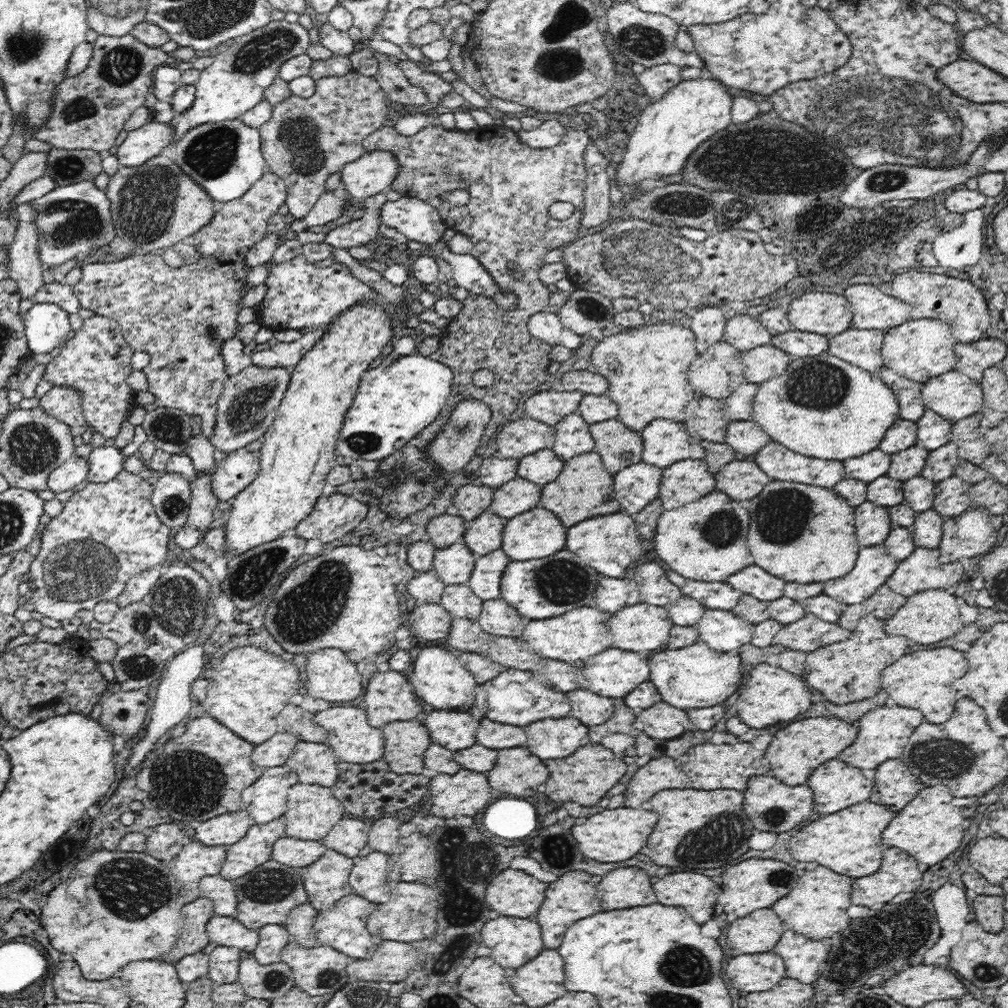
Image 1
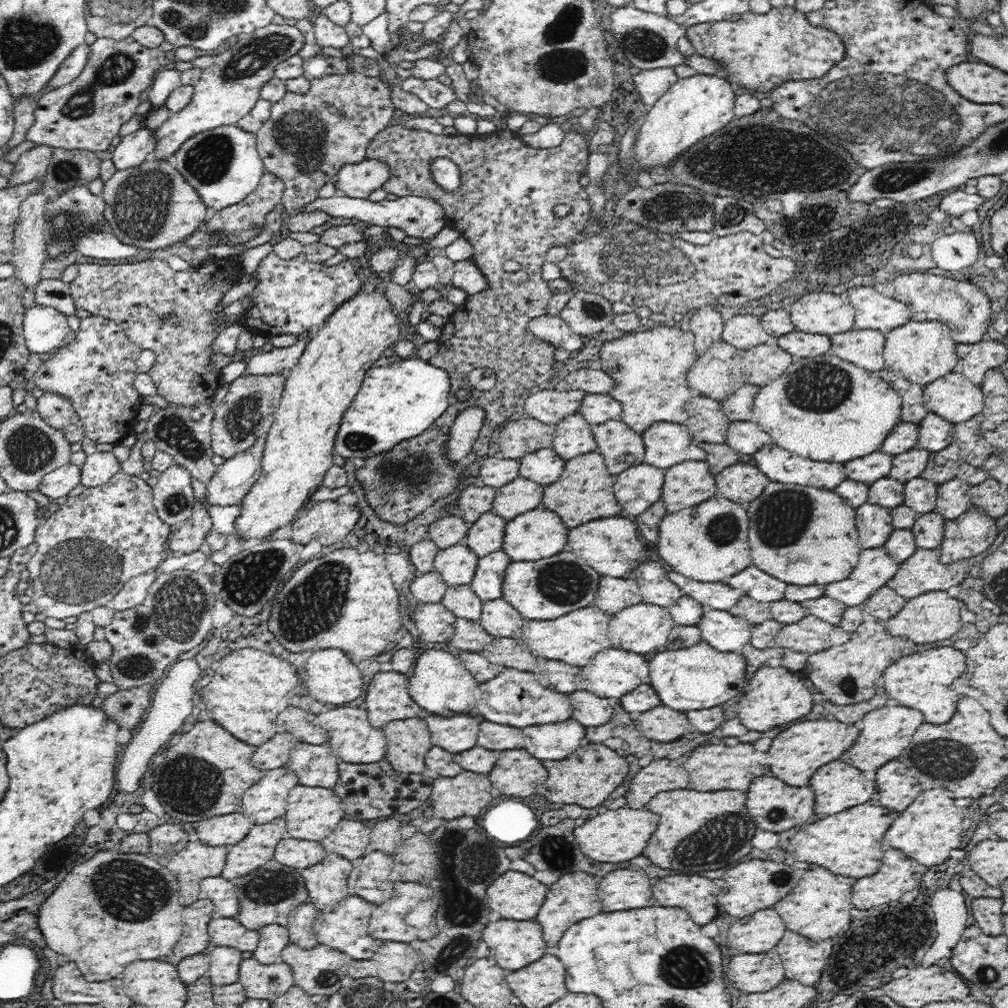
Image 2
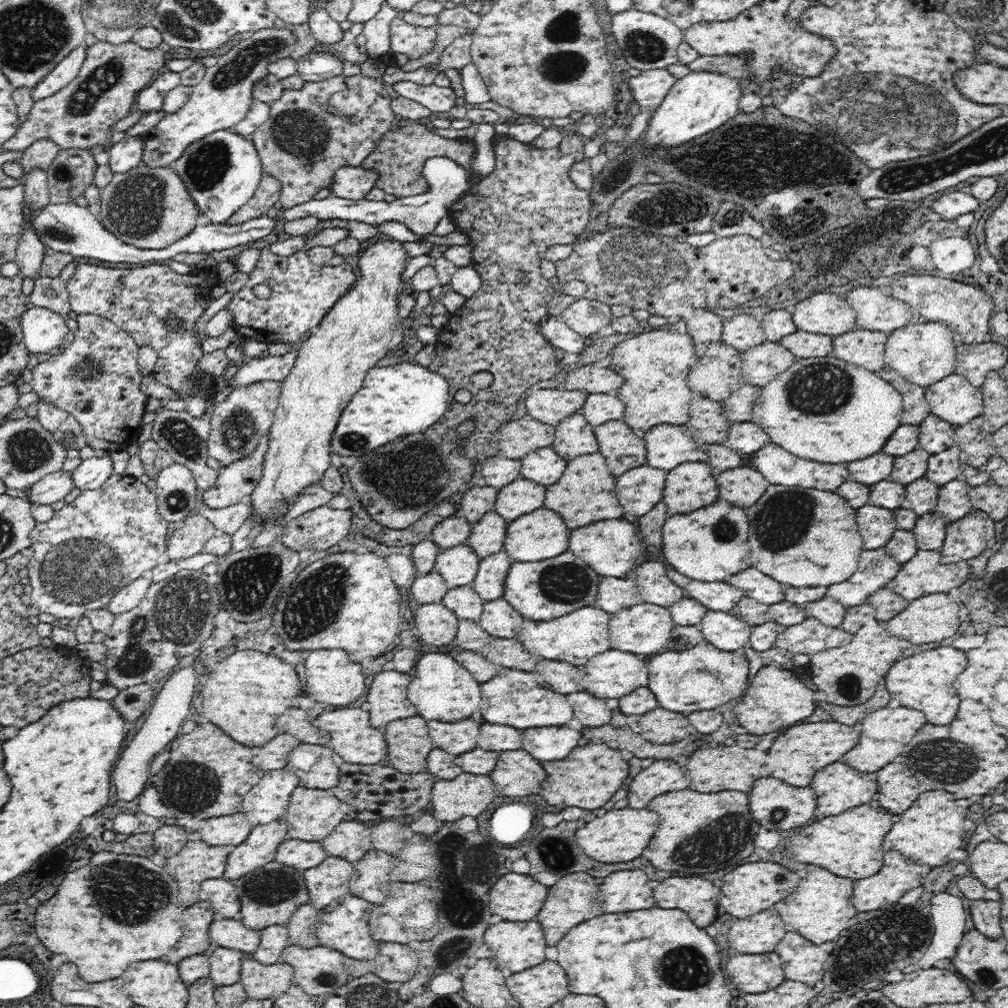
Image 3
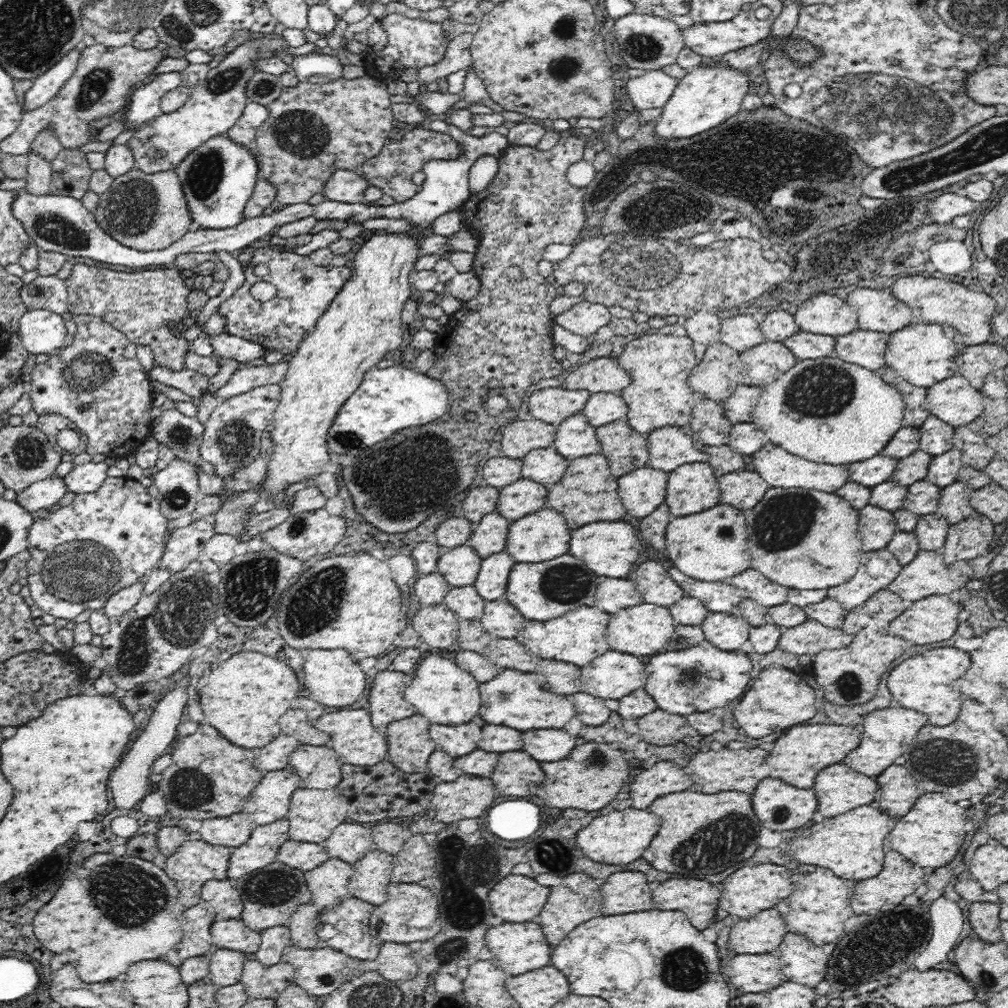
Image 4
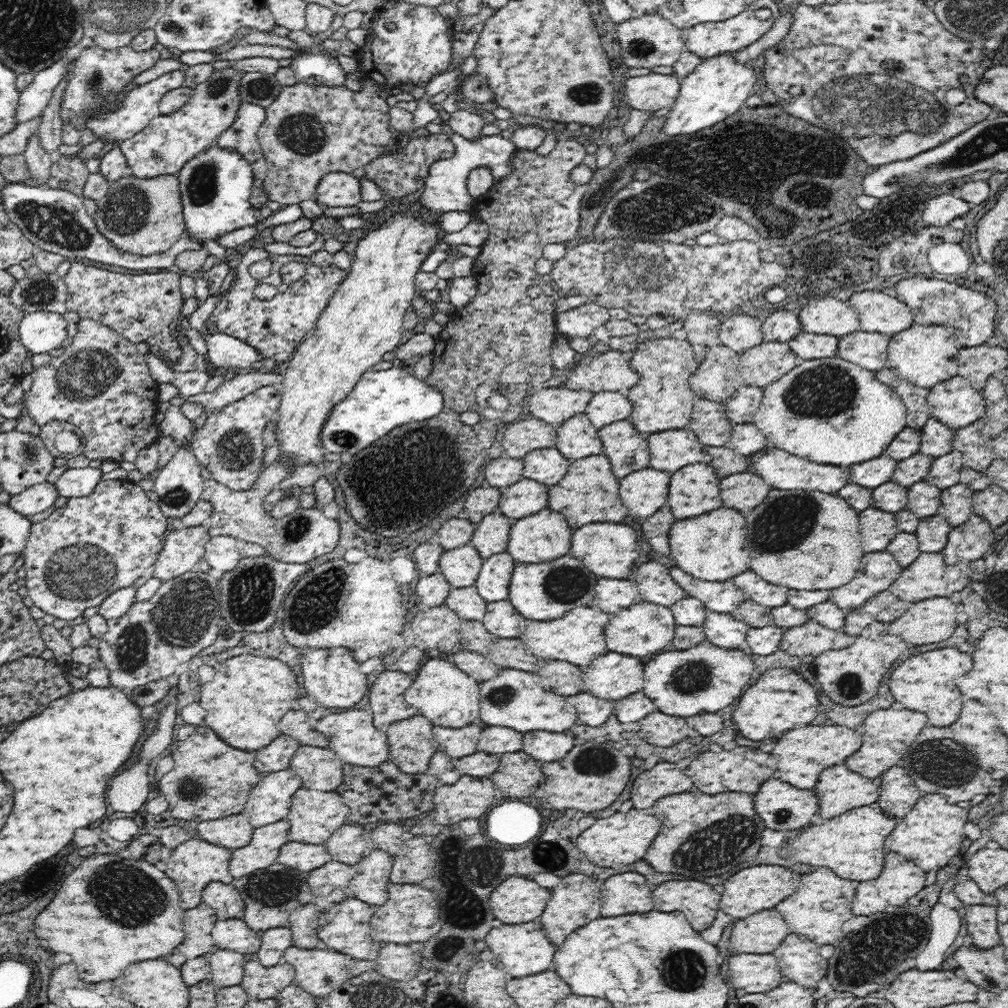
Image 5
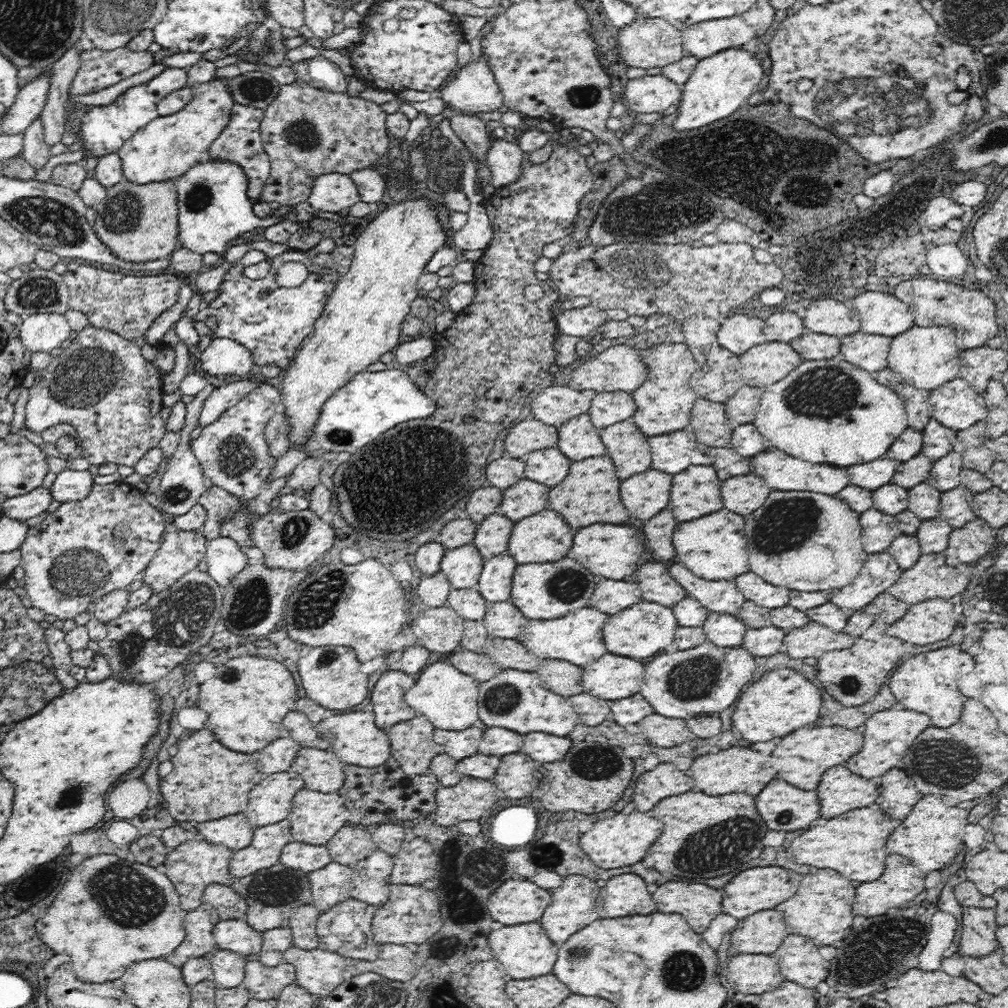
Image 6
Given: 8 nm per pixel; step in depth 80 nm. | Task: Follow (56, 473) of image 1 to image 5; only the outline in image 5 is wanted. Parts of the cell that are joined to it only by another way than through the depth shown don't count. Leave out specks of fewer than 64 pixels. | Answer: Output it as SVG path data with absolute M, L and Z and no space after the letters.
M46 481L31 486L20 494L10 496L7 506L28 518L51 508L56 498L58 498L56 487Z

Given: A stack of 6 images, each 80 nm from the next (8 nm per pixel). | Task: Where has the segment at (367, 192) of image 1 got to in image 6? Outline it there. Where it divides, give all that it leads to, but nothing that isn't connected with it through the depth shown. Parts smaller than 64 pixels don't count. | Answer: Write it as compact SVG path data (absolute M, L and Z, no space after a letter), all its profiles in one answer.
M328 173L314 179L306 202L314 211L342 214L352 204L360 202L360 195L350 175Z

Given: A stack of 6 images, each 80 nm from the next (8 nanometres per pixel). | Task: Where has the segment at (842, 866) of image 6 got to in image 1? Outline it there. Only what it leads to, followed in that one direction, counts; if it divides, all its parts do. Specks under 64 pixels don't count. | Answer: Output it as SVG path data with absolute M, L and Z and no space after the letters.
M861 802L850 808L814 820L808 826L802 825L802 830L790 838L789 849L792 856L800 862L818 862L838 874L846 874L852 878L870 876L880 868L882 860L882 832L890 824L896 814L886 806Z

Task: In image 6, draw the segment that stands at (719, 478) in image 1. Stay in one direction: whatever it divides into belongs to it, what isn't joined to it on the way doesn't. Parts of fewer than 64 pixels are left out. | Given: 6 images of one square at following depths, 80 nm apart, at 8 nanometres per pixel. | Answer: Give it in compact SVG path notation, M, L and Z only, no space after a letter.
M733 476L721 486L723 508L736 514L750 514L758 510L770 494L770 488L761 476Z

